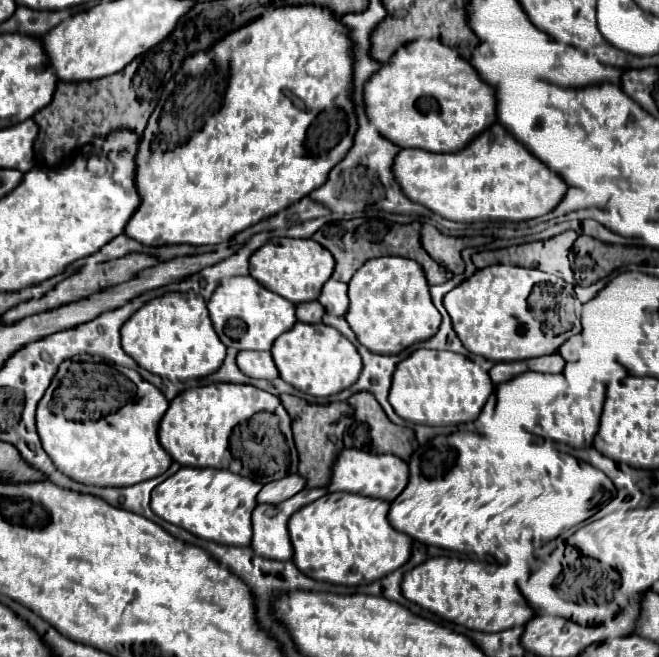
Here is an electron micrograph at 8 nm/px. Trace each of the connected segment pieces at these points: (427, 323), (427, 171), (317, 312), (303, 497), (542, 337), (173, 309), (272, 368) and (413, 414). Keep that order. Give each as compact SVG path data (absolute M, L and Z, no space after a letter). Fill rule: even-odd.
M376 257L366 261L350 279L348 297L350 297L350 307L346 313L346 321L356 333L356 339L370 351L400 353L402 349L414 343L430 339L440 327L440 313L432 303L424 271L416 261L406 257Z
M494 123L472 139L464 149L456 153L430 153L424 149L404 148L392 165L394 179L398 181L402 193L414 201L422 203L426 209L442 215L450 221L474 223L474 221L528 221L540 217L554 209L566 193L566 183L552 173L544 163L540 163L532 153L528 153L502 125Z
M308 301L296 305L296 317L302 323L320 323L324 317L324 307L318 301Z
M324 487L316 489L302 489L298 495L278 503L278 505L256 505L252 511L252 543L256 555L266 559L286 561L292 557L290 535L288 535L288 519L300 507L316 501L318 497L326 495Z
M490 265L478 269L470 279L462 281L444 297L444 307L452 319L462 345L490 361L520 361L530 357L552 355L568 339L568 333L546 335L540 323L528 311L528 295L536 283L548 281L548 275L538 269L524 269L514 265ZM514 299L514 301L504 301Z
M168 293L142 305L122 325L122 349L146 371L168 379L196 379L214 373L226 355L201 296Z
M240 351L236 363L242 373L258 379L276 379L278 369L272 361L270 351Z
M416 349L408 359L400 361L390 389L390 405L394 411L420 425L458 425L474 421L488 395L492 393L492 381L474 361L452 351L428 351Z

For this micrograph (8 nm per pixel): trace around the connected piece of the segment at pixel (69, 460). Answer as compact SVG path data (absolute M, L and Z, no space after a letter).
M116 365L116 369L136 385L136 395L114 413L108 413L96 421L66 419L64 415L52 411L50 391L44 393L36 409L36 429L44 451L50 455L58 471L84 485L128 487L162 475L172 463L172 457L158 443L158 423L168 409L166 397L160 389L144 381L134 369L120 365Z

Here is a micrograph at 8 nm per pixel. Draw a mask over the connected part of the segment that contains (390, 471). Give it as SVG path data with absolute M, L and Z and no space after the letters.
M342 449L332 465L328 491L346 491L366 497L378 497L382 501L394 501L408 483L408 463L396 455L372 455L358 449Z

